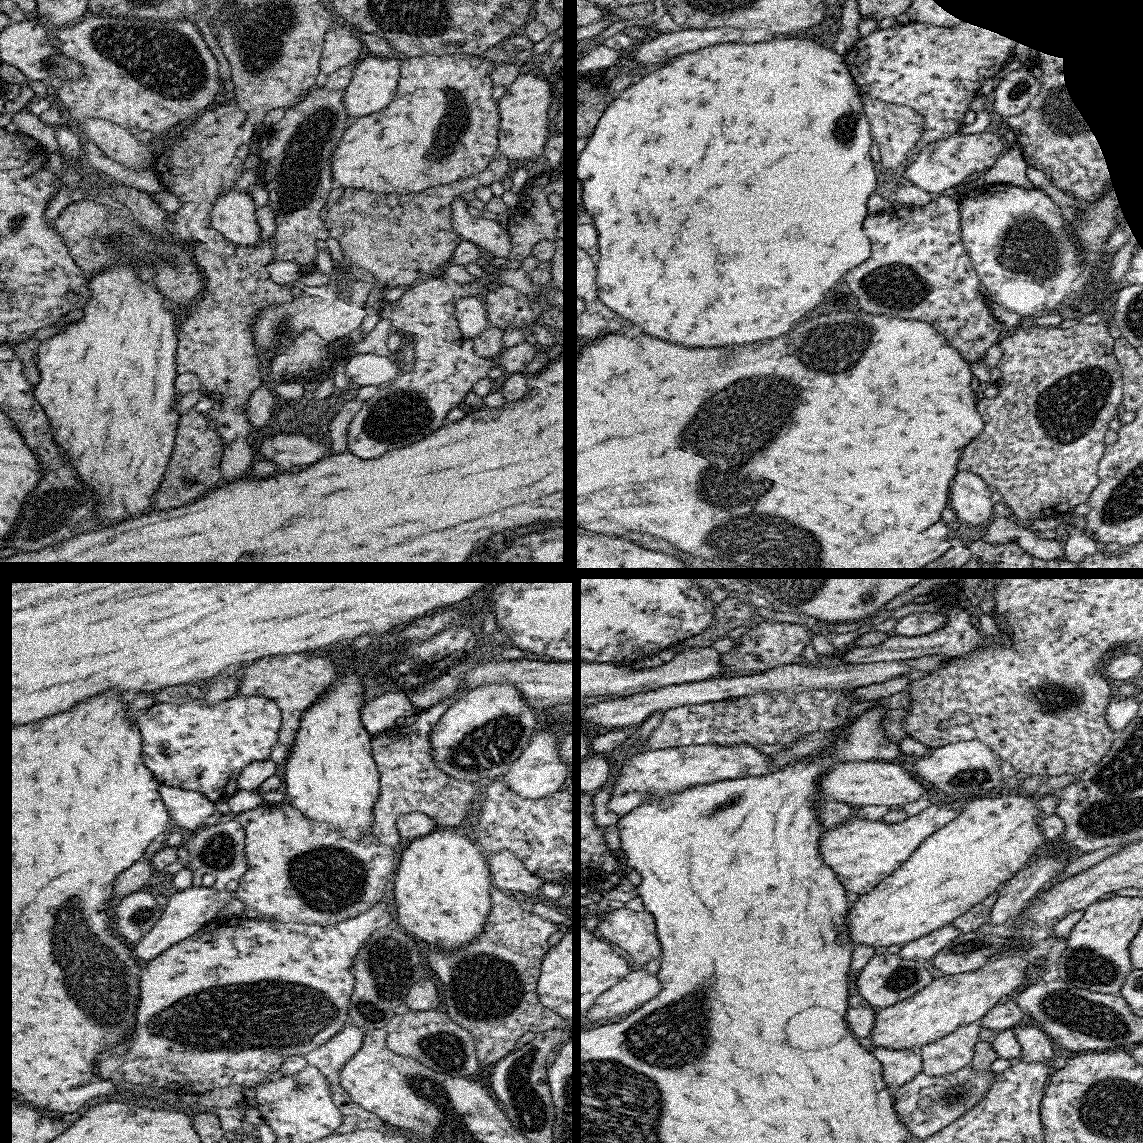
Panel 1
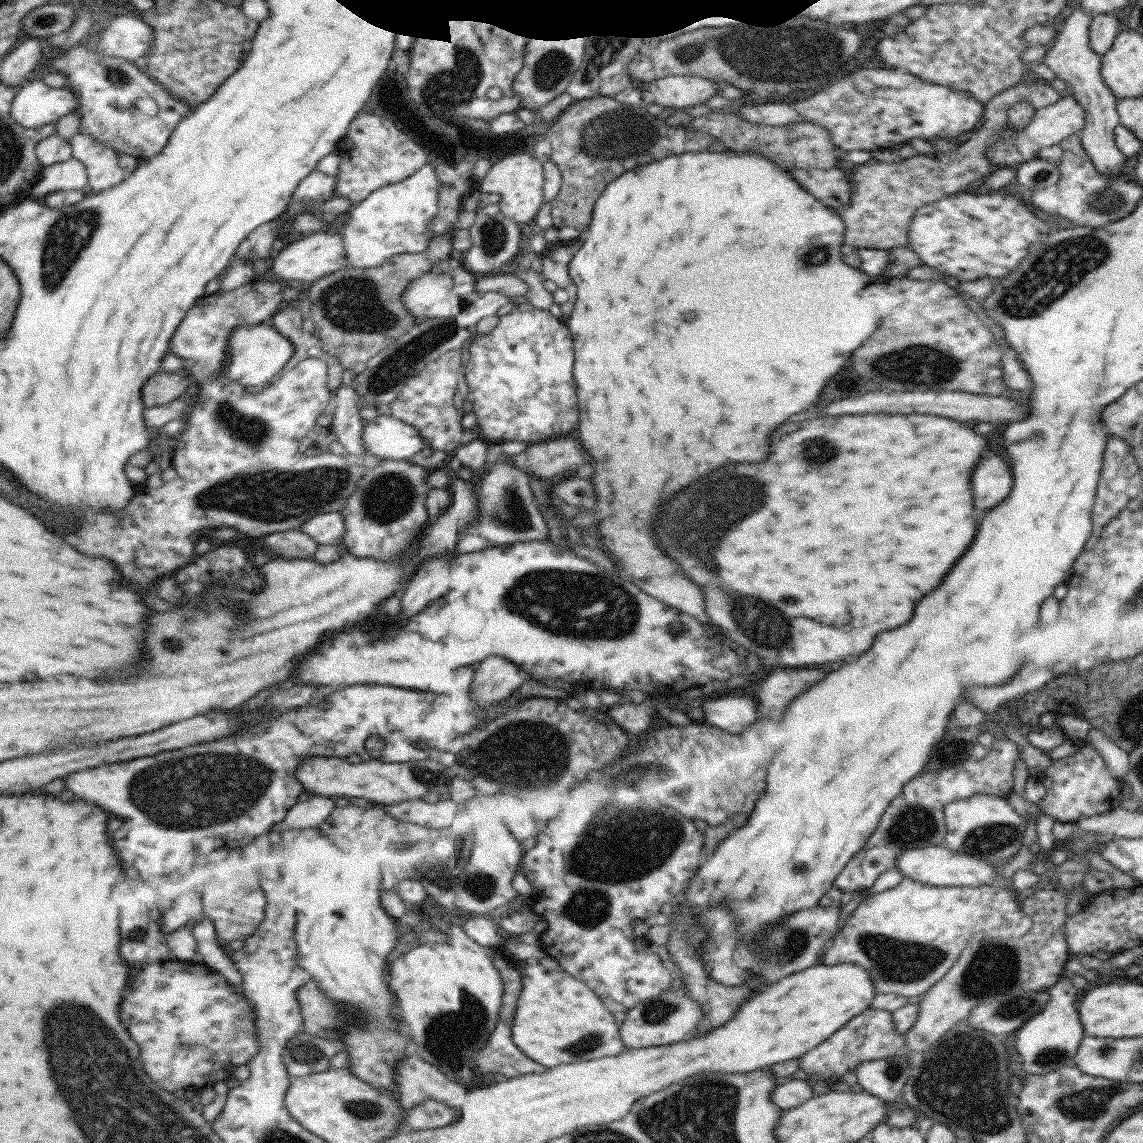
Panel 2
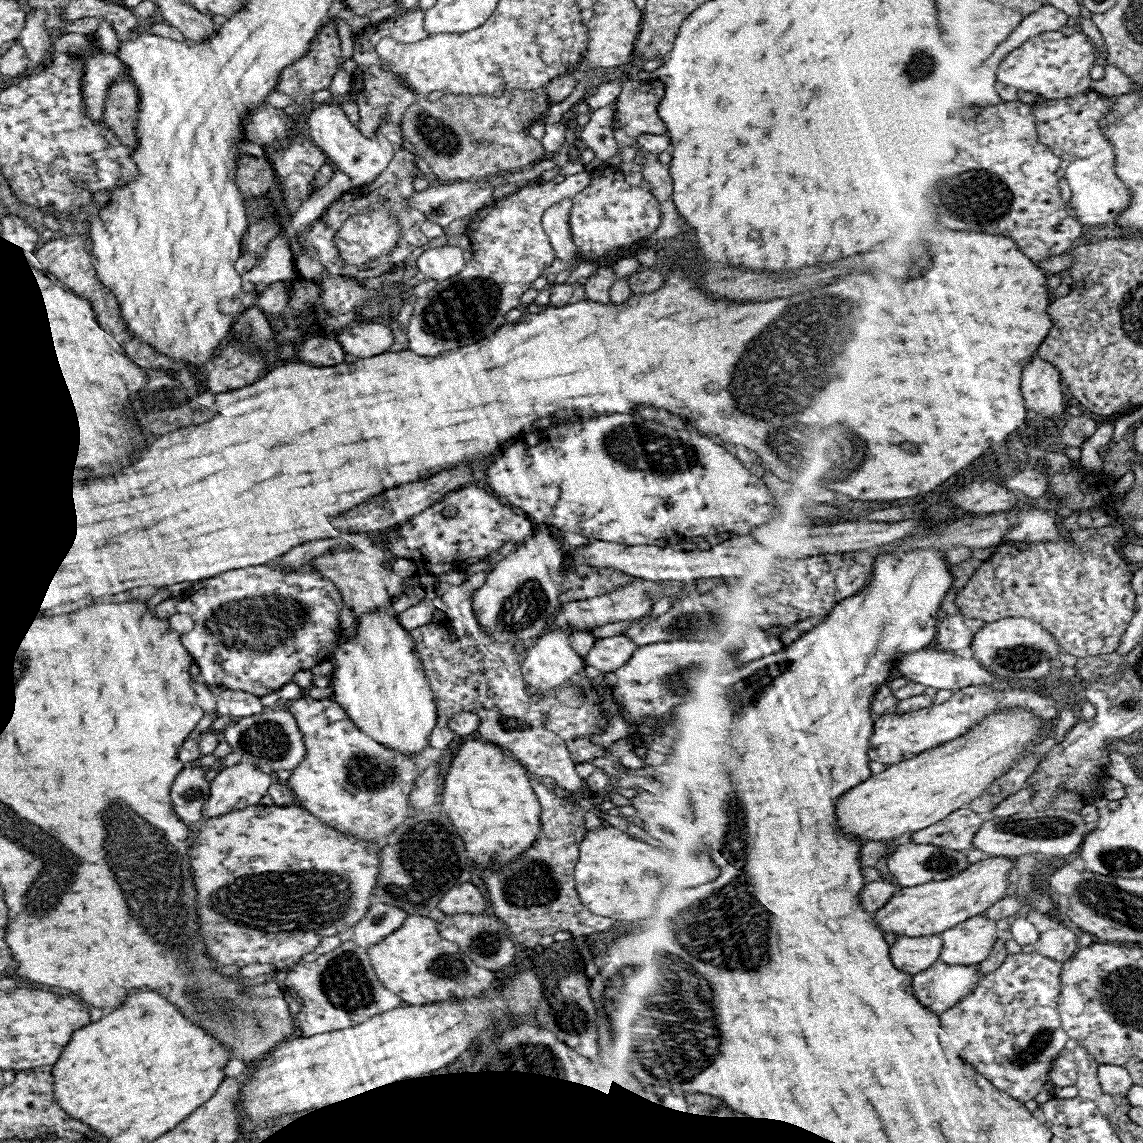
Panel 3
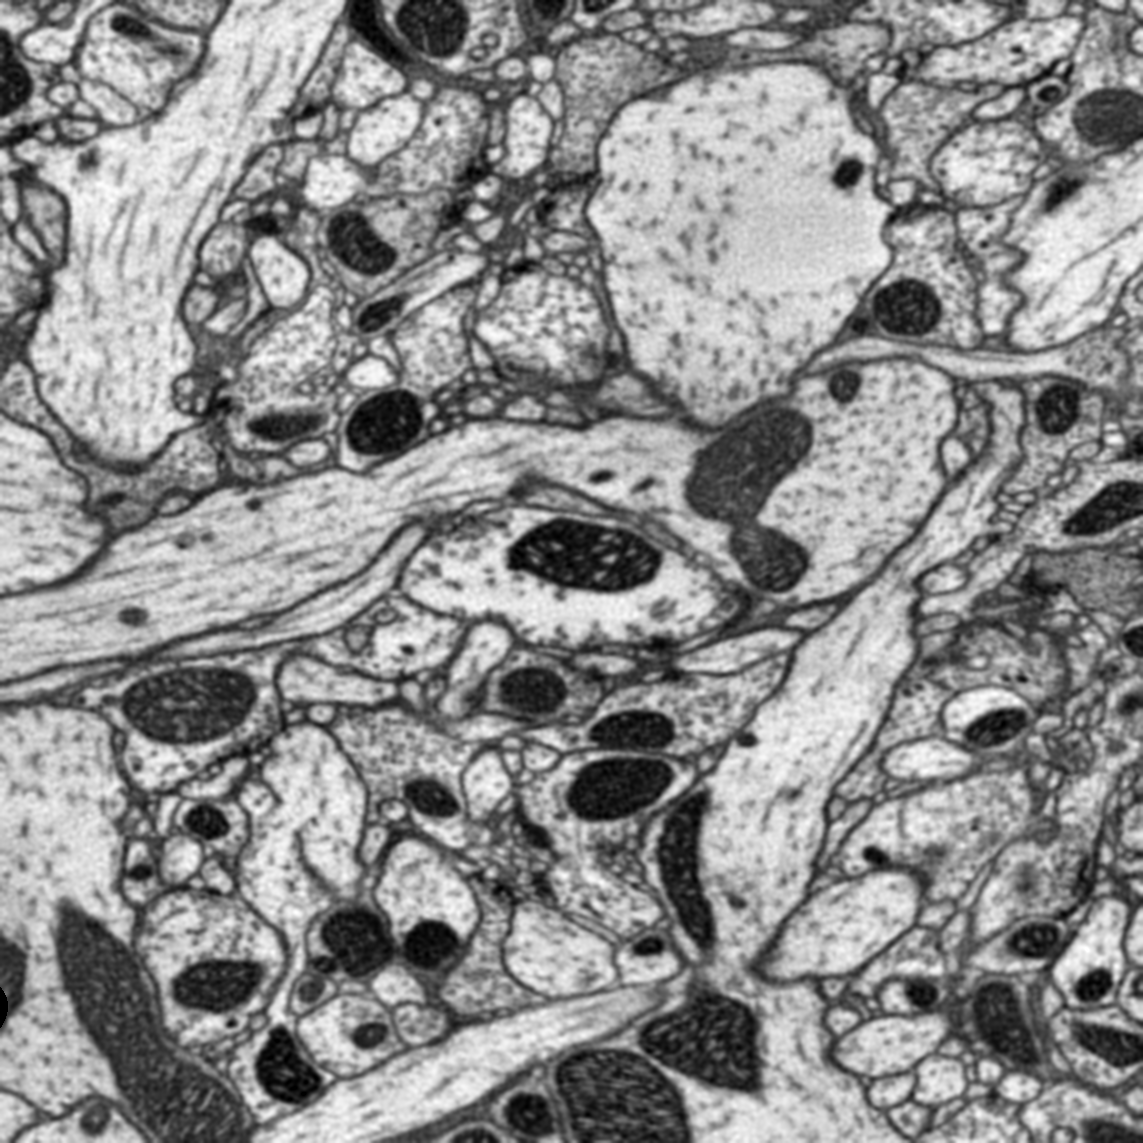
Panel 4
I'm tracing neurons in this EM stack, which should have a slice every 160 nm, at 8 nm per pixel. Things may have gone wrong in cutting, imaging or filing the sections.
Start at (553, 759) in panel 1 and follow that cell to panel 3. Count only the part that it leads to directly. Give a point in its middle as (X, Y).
(550, 661)

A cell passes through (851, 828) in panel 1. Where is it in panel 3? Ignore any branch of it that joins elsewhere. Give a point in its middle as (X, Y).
(895, 737)

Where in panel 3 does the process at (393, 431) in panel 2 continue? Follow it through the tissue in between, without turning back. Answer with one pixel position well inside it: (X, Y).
(440, 263)

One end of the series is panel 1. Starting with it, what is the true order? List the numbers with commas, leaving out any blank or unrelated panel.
1, 3, 4, 2

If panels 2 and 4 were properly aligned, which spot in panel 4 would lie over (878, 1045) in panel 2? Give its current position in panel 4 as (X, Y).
(911, 975)

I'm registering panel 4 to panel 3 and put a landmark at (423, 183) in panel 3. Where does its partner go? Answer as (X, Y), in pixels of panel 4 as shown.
(345, 297)

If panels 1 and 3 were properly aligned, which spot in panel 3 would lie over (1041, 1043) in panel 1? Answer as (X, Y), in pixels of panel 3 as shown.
(1063, 925)

